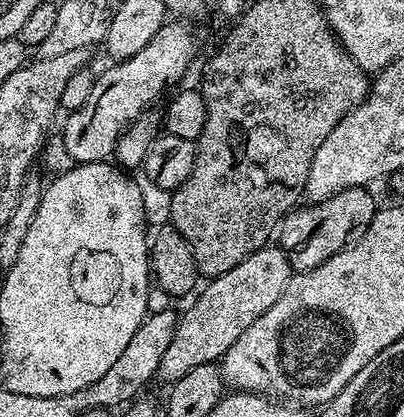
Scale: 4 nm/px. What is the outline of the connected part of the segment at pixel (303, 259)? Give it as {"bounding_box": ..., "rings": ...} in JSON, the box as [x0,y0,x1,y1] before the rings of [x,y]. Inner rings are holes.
{"bounding_box":[280,186,376,272],"rings":[[[357,186],[340,190],[331,198],[325,198],[323,202],[303,205],[295,208],[282,219],[280,223],[280,245],[288,256],[290,269],[294,272],[320,268],[324,260],[336,256],[344,248],[348,248],[372,224],[372,216],[376,209],[374,198],[369,189]]]}

